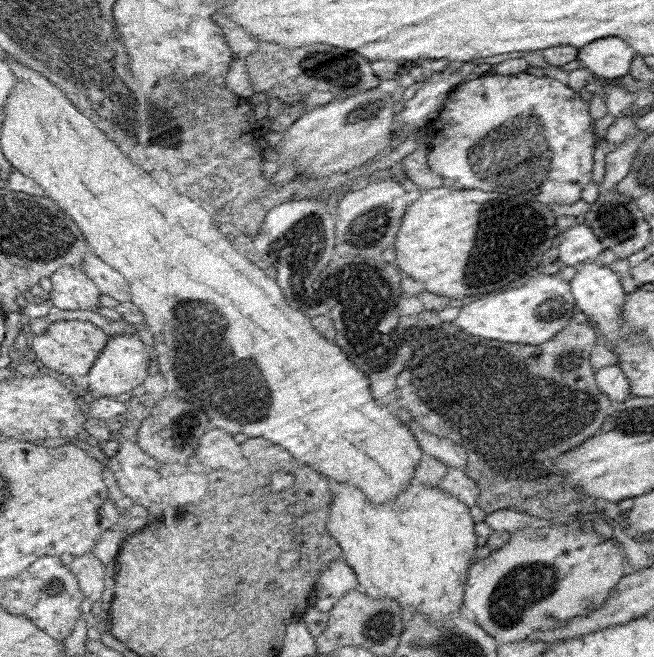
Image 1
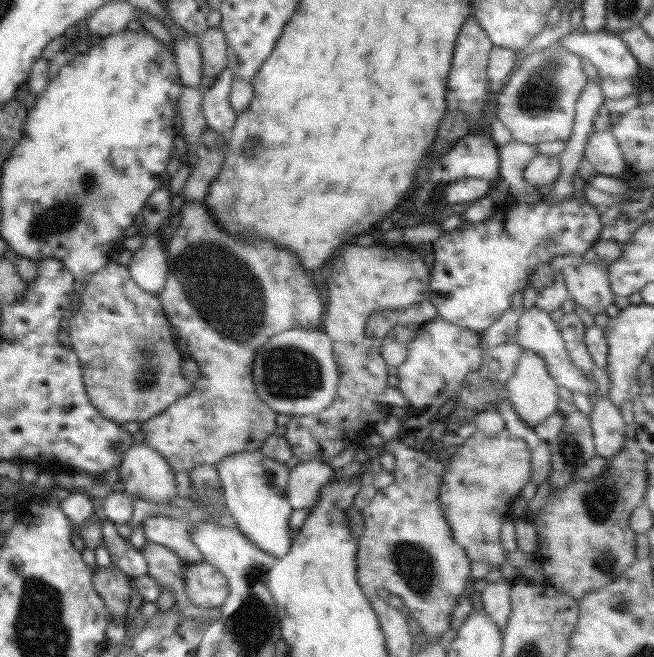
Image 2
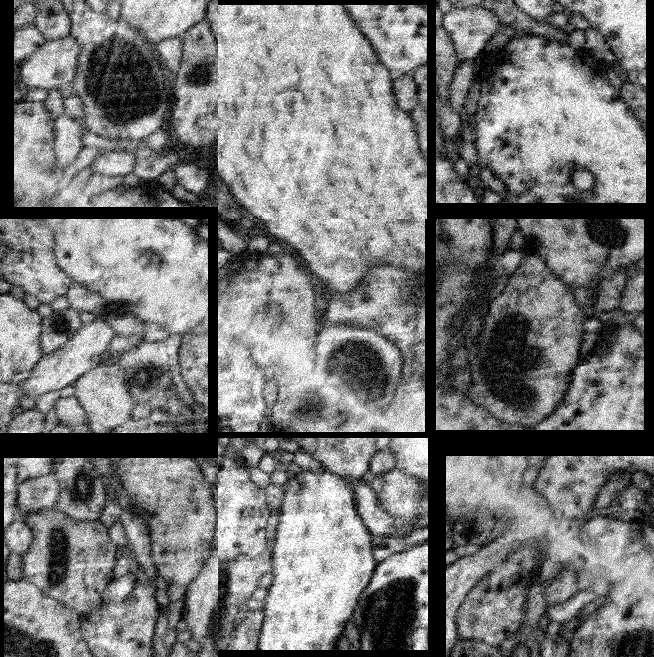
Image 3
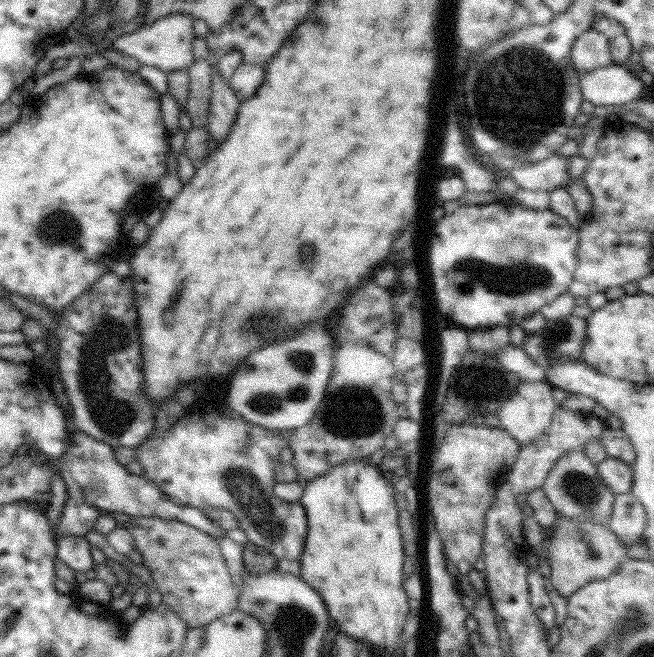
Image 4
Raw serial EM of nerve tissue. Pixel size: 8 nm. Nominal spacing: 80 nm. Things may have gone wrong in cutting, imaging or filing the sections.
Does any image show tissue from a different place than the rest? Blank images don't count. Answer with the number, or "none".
1

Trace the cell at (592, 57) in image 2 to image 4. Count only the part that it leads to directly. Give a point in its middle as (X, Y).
(609, 85)

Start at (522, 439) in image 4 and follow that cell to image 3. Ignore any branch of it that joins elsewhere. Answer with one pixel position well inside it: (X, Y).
(104, 394)

